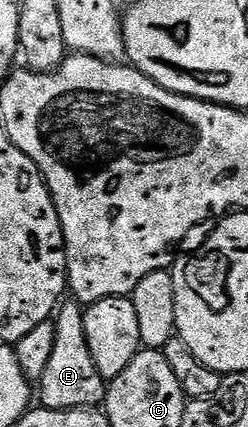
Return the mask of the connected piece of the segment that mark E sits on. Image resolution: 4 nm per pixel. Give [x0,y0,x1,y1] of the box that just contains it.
[37,303,107,410]

